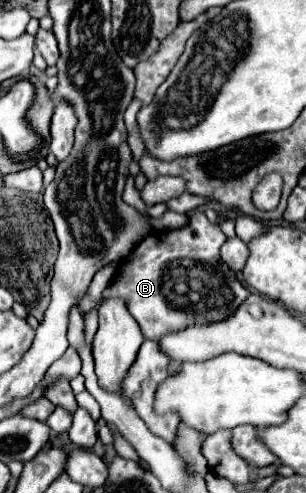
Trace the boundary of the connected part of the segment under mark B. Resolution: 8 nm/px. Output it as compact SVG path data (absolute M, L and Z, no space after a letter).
M195 212L185 228L145 236L127 256L127 268L123 260L119 274L105 288L103 298L121 296L149 340L159 340L167 332L191 324L225 320L249 296L249 290L237 280L235 272L219 258L219 248L225 240L227 236L217 224L211 224L203 212Z

